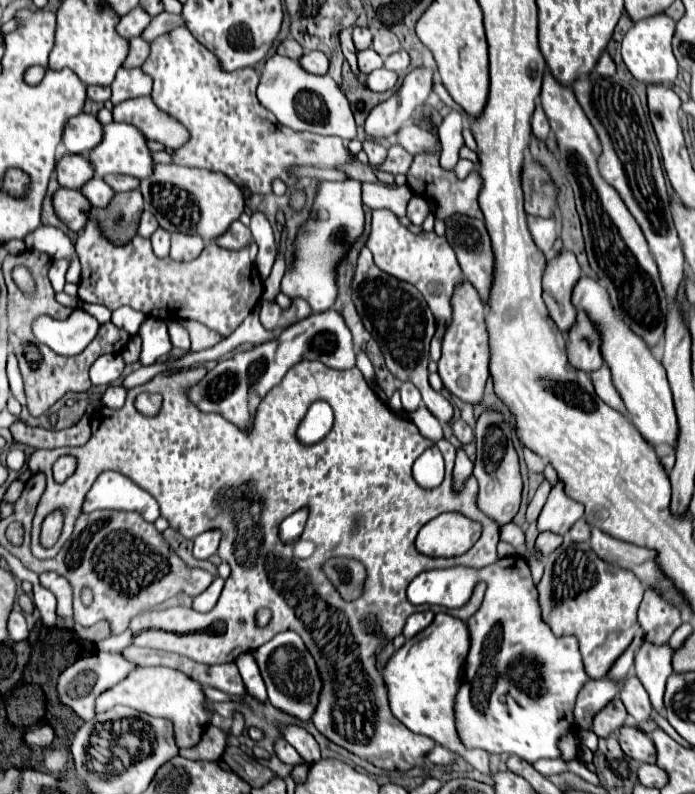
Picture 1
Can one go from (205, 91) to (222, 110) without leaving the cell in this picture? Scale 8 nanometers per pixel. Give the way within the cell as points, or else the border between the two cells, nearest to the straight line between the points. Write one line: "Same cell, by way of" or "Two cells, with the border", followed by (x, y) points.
Same cell, by way of (213, 105), (223, 105)

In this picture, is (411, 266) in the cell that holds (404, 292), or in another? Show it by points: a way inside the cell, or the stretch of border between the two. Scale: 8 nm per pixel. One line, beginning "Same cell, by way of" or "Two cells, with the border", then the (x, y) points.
Two cells, with the border (366, 247), (373, 253), (375, 264), (383, 272), (387, 272), (387, 274), (399, 280), (410, 282), (425, 297), (436, 320), (436, 332), (431, 340)

